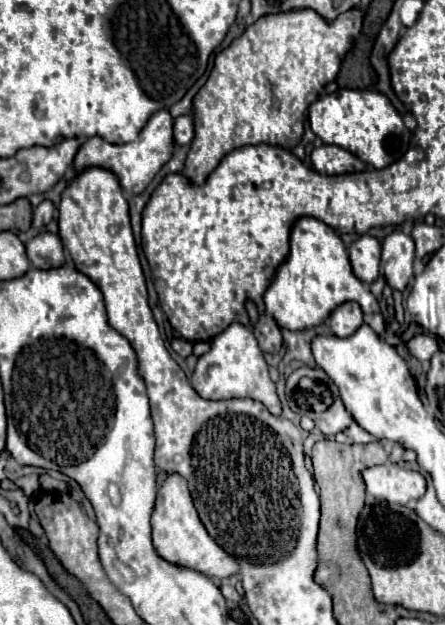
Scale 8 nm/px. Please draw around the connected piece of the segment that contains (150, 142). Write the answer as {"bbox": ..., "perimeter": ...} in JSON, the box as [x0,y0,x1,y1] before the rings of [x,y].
{"bbox":[74,111,174,195],"perimeter":[[[158,111],[158,113],[154,113],[150,117],[150,121],[146,123],[146,127],[140,133],[140,137],[136,141],[132,141],[132,143],[110,145],[110,143],[106,143],[100,137],[86,139],[80,145],[80,149],[78,149],[76,157],[74,157],[74,173],[84,171],[86,167],[108,169],[108,171],[112,171],[118,177],[120,187],[122,187],[124,193],[140,195],[148,187],[148,183],[154,179],[154,175],[160,171],[160,167],[172,157],[172,151],[174,151],[172,123],[174,123],[174,119],[170,117],[168,111]]]}

